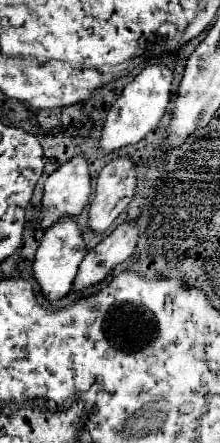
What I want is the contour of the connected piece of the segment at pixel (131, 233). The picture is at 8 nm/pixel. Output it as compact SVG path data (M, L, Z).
M137 221L121 223L111 235L107 235L95 249L87 253L87 257L79 265L73 289L85 289L101 283L119 263L131 257L137 247L137 237Z

